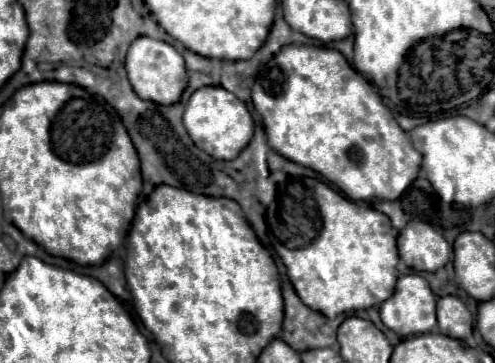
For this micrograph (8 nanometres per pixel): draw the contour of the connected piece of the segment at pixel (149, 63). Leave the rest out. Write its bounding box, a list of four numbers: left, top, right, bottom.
[125,37,187,105]

